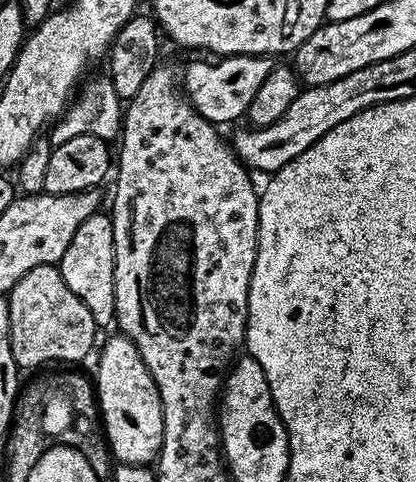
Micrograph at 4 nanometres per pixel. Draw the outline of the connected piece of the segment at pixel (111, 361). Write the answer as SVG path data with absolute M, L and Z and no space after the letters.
M116 335L101 349L101 358L97 361L97 377L95 376L95 392L99 402L99 416L103 422L103 432L112 456L122 465L149 465L156 462L163 443L163 411L161 396L157 390L155 379L151 379L151 371L143 363L135 343L124 335Z

